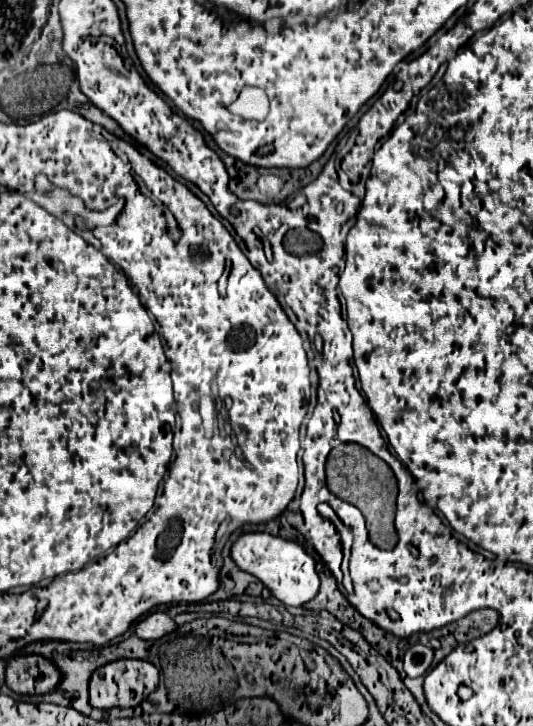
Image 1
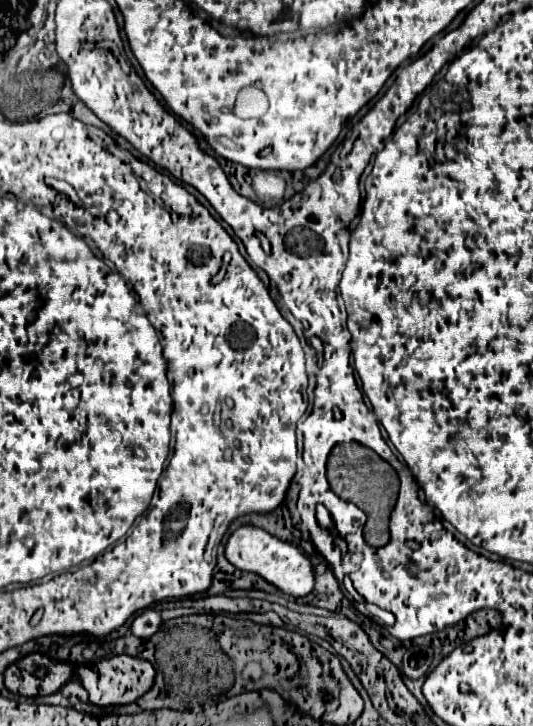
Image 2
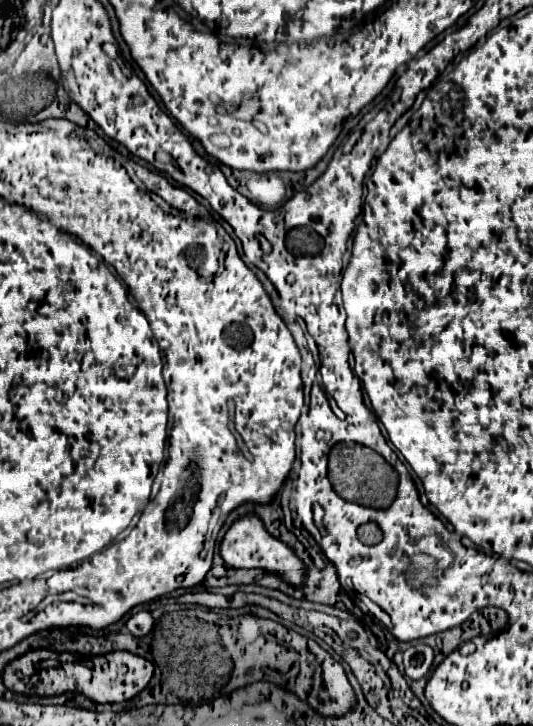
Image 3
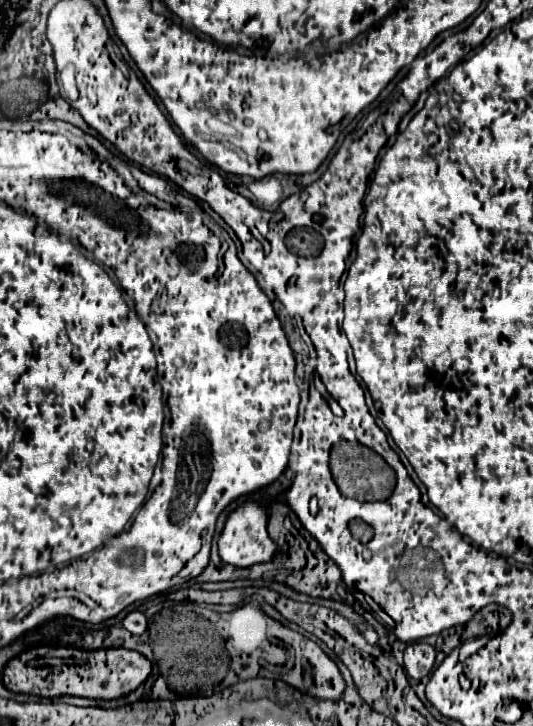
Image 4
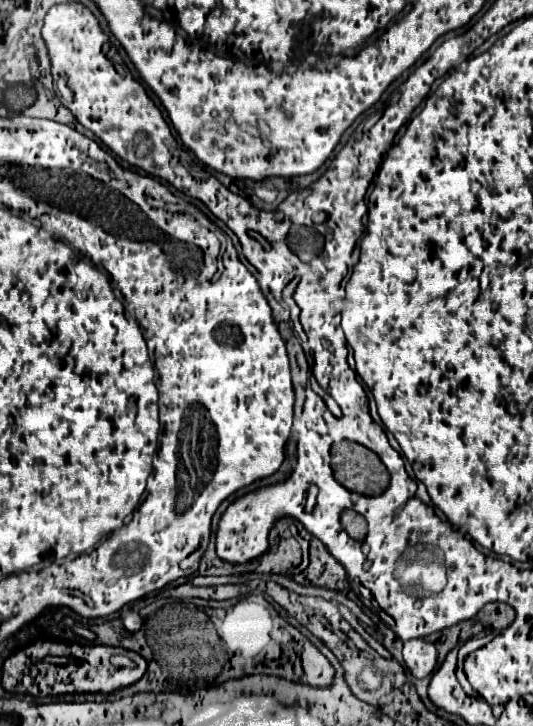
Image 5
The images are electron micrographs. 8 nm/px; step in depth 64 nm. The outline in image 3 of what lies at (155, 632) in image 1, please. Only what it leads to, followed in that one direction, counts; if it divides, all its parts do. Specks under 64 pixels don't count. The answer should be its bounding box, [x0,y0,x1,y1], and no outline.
[126,610,154,636]

